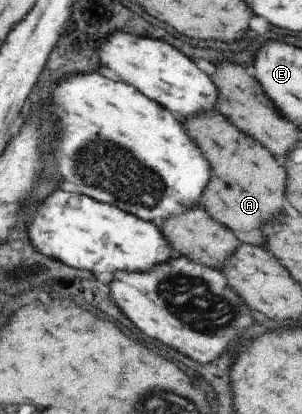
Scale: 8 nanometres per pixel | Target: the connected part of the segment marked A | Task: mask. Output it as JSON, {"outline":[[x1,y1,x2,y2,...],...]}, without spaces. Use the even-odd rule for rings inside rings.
{"outline":[[217,110,191,113,181,126,191,136,201,156,207,156,206,161,211,168,209,182,195,204,215,222,229,229,240,243,262,246,262,224,283,214,281,203,286,174,279,160,255,139,235,128]]}

